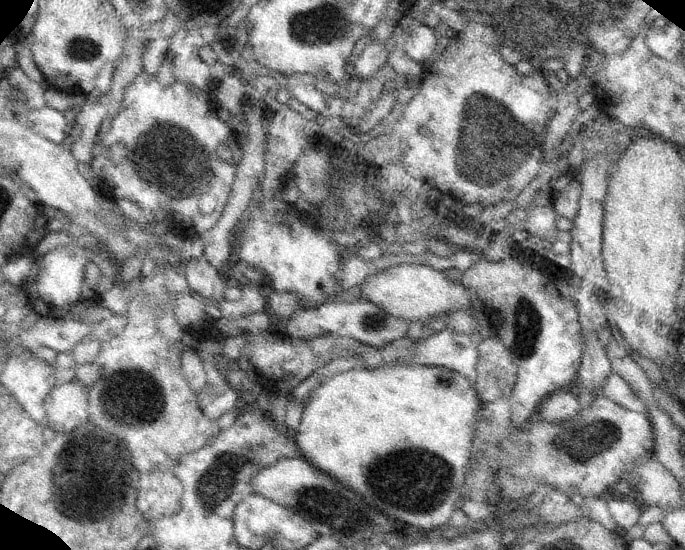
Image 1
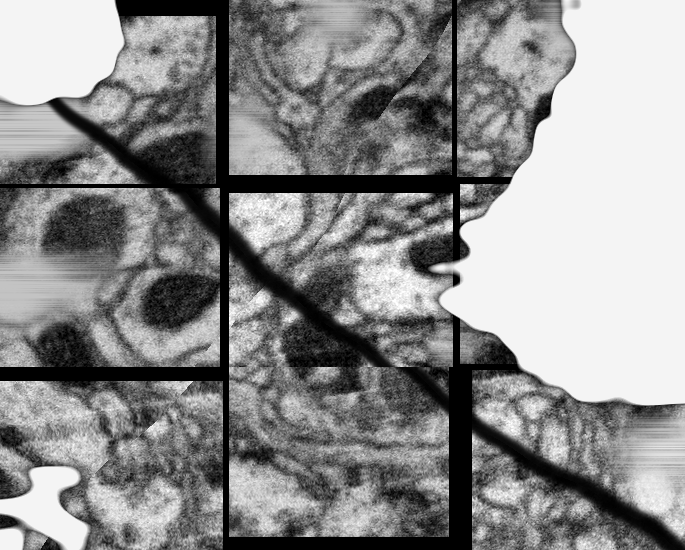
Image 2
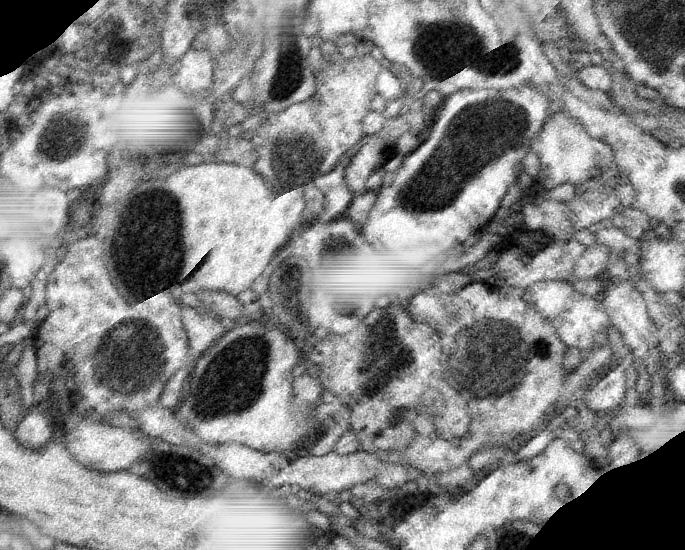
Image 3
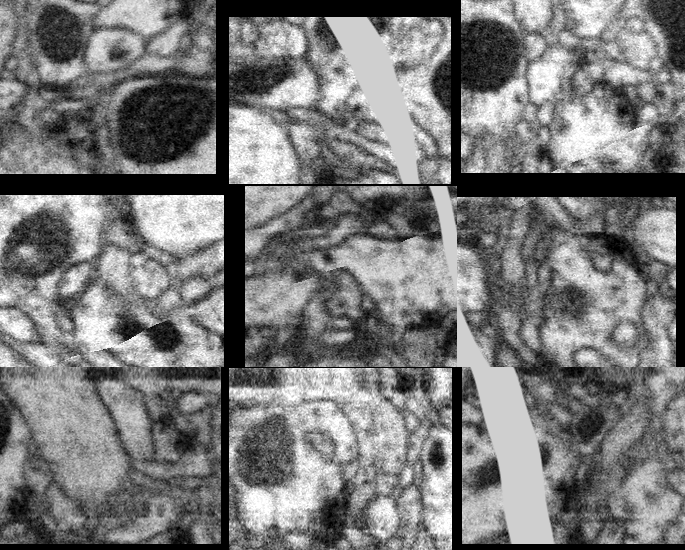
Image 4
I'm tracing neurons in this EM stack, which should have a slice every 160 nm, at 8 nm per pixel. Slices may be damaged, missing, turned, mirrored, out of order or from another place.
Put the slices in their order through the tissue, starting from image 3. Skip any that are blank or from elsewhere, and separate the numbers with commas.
3, 2, 4, 1

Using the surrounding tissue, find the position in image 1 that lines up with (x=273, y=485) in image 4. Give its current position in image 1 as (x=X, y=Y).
(x=498, y=119)

